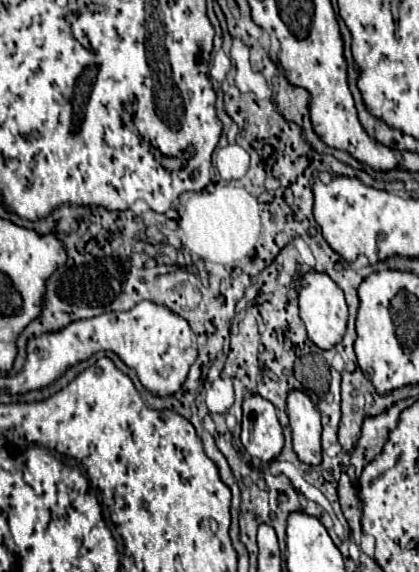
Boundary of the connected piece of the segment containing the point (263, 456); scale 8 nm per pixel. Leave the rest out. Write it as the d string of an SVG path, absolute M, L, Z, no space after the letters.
M246 397L242 419L242 445L246 453L262 463L270 463L276 459L284 445L282 427L276 417L274 405L264 397Z

